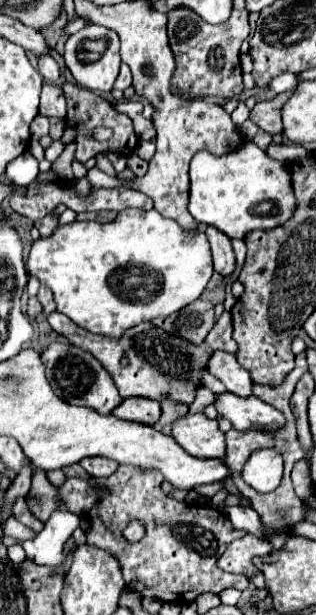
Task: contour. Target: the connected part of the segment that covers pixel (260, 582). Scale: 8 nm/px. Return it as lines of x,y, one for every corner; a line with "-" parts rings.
244,535
242,539
236,539
226,547
222,557
218,557
216,565
228,573
242,573
248,579
252,579
256,587
264,589
264,577
260,569
254,567
252,557
268,555
268,551
272,551
272,545
268,541
262,541
254,535

